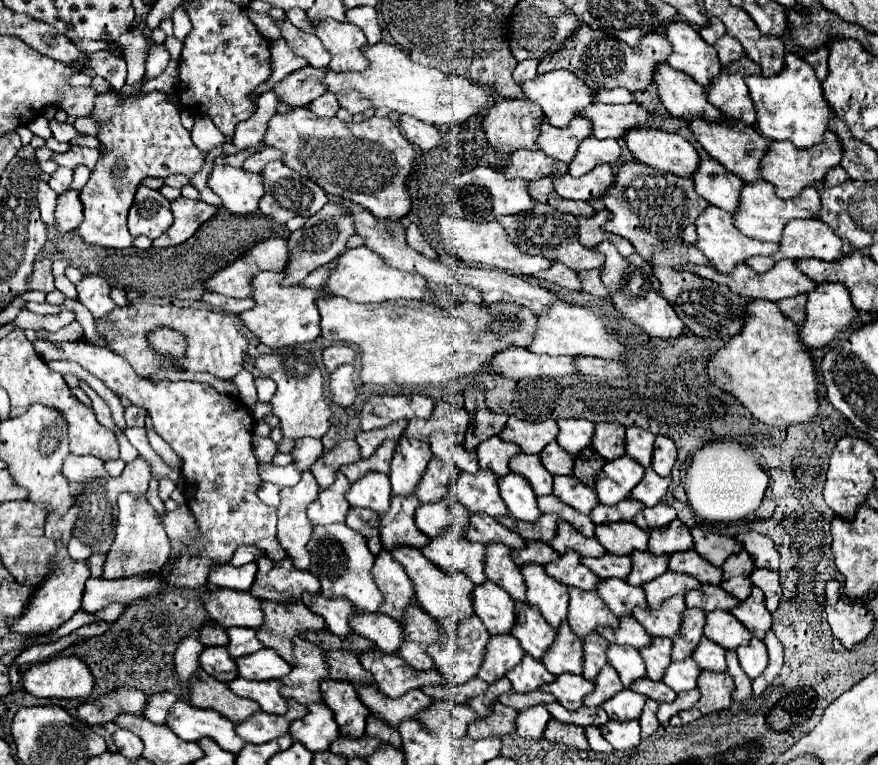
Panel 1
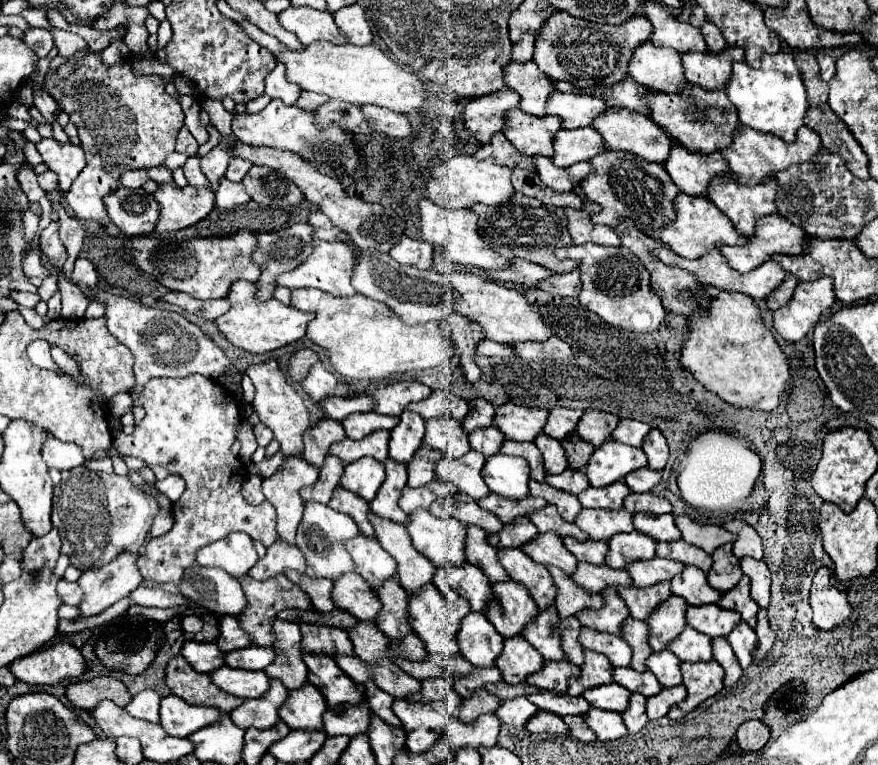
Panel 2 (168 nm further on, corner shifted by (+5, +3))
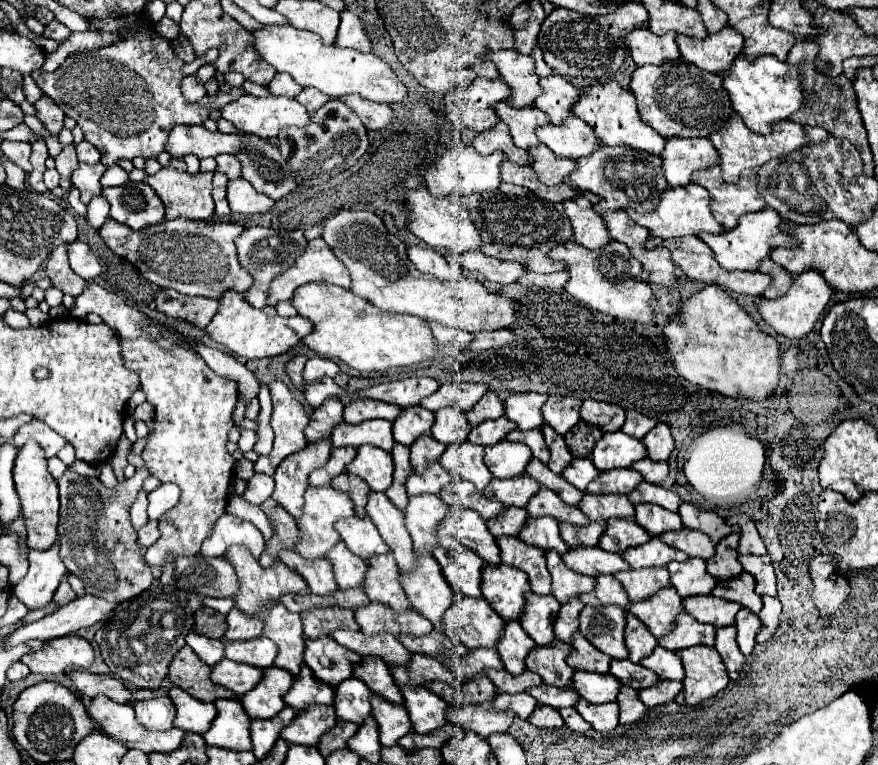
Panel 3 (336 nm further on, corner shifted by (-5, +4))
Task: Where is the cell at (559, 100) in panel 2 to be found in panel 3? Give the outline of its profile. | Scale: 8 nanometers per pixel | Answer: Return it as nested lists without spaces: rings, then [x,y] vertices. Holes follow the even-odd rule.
[[[545,76],[539,78],[539,86],[543,90],[541,96],[535,100],[535,108],[543,110],[549,116],[551,124],[559,124],[563,116],[571,114],[571,104],[579,98],[579,92],[575,86],[571,86],[561,76]]]

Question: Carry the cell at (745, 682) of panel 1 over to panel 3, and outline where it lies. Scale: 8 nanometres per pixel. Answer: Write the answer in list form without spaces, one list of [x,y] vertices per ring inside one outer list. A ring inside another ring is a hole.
[[[735,626],[717,628],[717,636],[715,636],[717,652],[721,654],[723,664],[725,664],[725,668],[727,668],[727,676],[729,676],[731,680],[737,680],[737,678],[739,678],[741,666],[743,666],[743,662],[745,662],[745,656],[743,656],[743,654],[739,652],[739,648],[737,648],[735,636],[737,636],[737,628],[735,628]]]

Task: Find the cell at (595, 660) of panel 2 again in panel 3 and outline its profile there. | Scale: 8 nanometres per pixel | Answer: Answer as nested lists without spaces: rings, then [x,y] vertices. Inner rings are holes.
[[[581,632],[573,634],[571,654],[567,656],[567,664],[571,668],[585,668],[587,672],[605,674],[609,672],[609,662],[611,662],[611,656],[603,654],[591,642],[587,642]]]

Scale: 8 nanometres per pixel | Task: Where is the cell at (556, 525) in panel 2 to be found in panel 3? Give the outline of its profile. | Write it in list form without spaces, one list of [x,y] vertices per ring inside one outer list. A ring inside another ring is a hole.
[[[541,486],[541,490],[529,500],[529,504],[525,506],[527,512],[531,516],[553,516],[557,520],[563,522],[571,522],[571,524],[587,524],[589,518],[583,516],[583,512],[577,506],[569,506],[565,504],[553,490]]]

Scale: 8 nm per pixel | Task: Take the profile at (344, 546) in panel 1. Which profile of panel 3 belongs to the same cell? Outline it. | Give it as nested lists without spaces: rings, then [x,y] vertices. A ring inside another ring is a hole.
[[[307,486],[307,490],[305,490],[303,514],[301,514],[301,518],[297,520],[297,528],[299,528],[301,538],[299,538],[299,542],[295,544],[295,550],[297,550],[301,556],[307,556],[307,560],[323,558],[323,556],[339,542],[339,534],[337,534],[335,528],[333,528],[335,520],[347,518],[347,516],[353,516],[353,504],[351,504],[351,498],[349,498],[345,492],[339,492],[339,490],[335,490],[333,486],[319,486],[319,488]]]

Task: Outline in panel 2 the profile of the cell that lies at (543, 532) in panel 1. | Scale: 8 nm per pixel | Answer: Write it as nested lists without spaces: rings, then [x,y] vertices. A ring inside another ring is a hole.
[[[495,493],[485,497],[485,501],[479,501],[481,509],[495,513],[505,525],[511,525],[519,517],[529,517],[531,513],[541,511],[545,505],[547,505],[547,501],[539,499],[539,497],[527,497],[525,501],[505,501],[505,499],[497,497]]]

